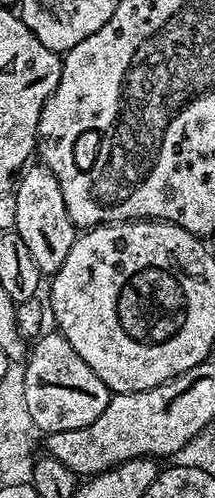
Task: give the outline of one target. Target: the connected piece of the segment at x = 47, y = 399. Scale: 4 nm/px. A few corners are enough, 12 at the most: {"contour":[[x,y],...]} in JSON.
{"contour":[[60,331],[32,342],[25,411],[45,435],[87,427],[111,390]]}

